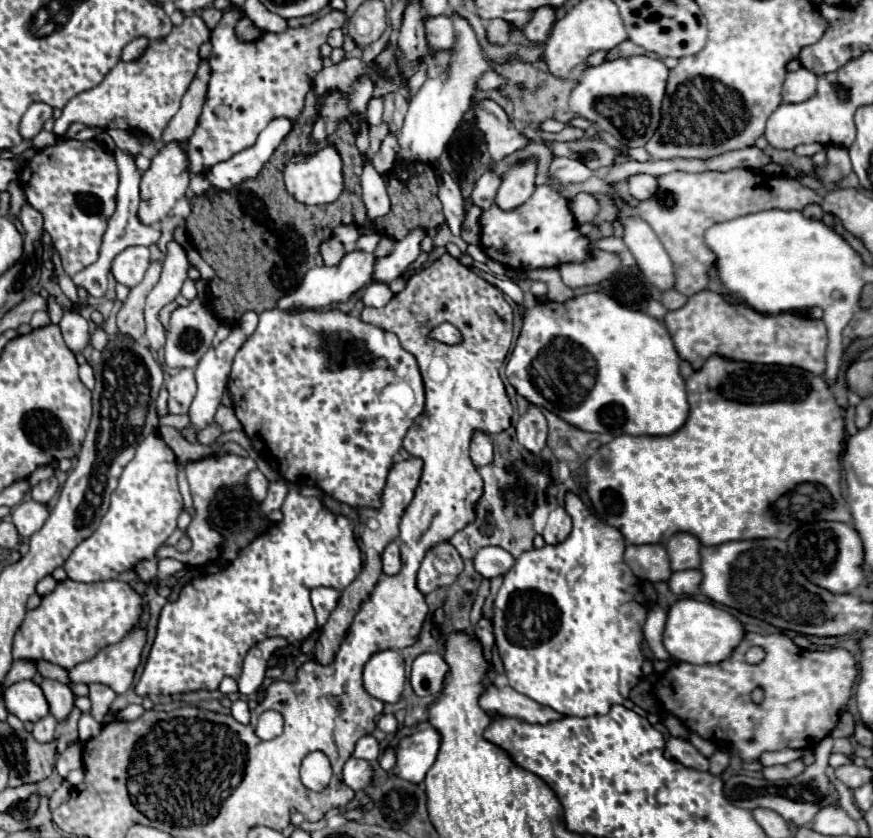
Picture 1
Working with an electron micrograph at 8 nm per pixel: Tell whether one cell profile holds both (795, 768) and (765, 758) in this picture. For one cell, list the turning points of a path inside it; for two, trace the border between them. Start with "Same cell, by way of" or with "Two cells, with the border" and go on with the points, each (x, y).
Two cells, with the border (764, 767), (785, 765), (791, 763), (792, 761), (797, 761), (798, 759), (801, 759)

